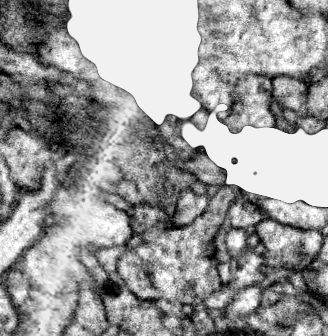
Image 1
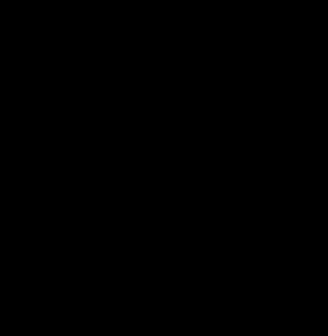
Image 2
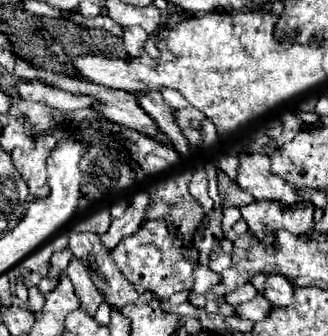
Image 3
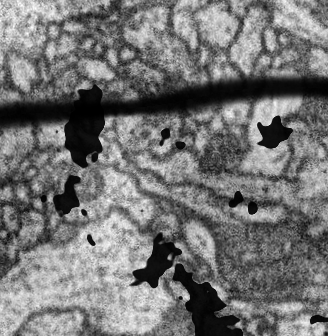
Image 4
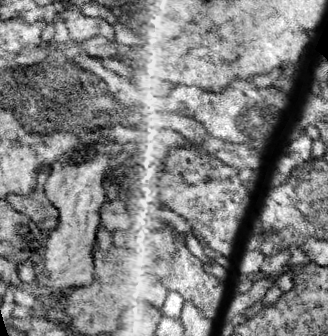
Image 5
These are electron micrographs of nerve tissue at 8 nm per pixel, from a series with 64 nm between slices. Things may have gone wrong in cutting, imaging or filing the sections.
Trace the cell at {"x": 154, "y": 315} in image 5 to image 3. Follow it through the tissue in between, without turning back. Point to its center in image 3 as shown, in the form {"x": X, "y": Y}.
{"x": 49, "y": 325}

